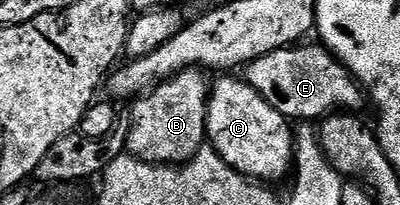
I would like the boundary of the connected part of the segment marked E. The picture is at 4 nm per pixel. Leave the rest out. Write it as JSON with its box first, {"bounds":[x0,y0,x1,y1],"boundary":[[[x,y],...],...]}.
{"bounds":[245,43,365,119],"boundary":[[[299,43],[294,47],[278,49],[261,59],[249,62],[245,66],[245,79],[251,84],[253,91],[261,94],[265,103],[269,103],[277,111],[281,111],[281,115],[288,119],[296,119],[295,117],[322,119],[340,111],[359,111],[363,101],[365,105],[365,94],[363,88],[359,86],[359,82],[328,49],[323,48],[322,44],[307,44]]]}

